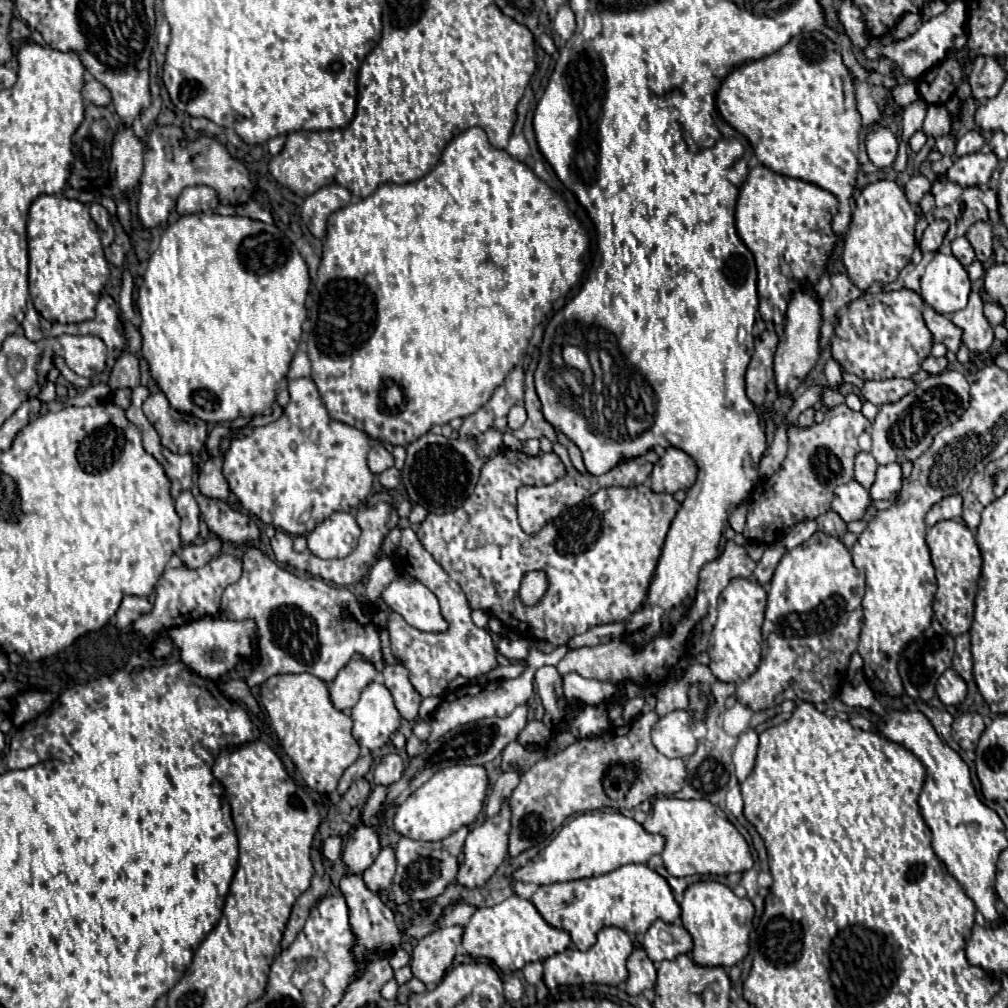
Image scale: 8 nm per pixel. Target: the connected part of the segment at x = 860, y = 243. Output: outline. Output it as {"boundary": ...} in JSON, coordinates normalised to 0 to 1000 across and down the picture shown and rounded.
{"boundary":[[[871,179],[859,183],[849,194],[849,206],[845,210],[843,226],[837,234],[835,260],[841,268],[841,276],[853,288],[861,288],[867,280],[887,280],[891,270],[903,260],[909,248],[907,224],[911,214],[901,200],[897,188],[887,179]]]}

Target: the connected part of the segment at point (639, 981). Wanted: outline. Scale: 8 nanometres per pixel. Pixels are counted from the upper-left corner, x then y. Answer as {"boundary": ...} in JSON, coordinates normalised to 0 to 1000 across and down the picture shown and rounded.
{"boundary":[[[631,940],[623,950],[623,972],[621,984],[625,988],[637,986],[641,980],[649,980],[652,971],[652,961],[647,952],[641,948],[637,940]]]}

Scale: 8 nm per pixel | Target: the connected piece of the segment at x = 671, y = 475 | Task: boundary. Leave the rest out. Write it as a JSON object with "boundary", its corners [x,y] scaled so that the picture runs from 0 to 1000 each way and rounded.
{"boundary":[[[665,442],[647,466],[647,486],[663,490],[683,486],[690,478],[690,470],[692,464],[688,456],[681,448]]]}

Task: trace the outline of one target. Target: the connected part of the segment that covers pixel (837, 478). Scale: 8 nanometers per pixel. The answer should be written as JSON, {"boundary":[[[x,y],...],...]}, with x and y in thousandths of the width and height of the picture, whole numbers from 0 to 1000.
{"boundary":[[[839,401],[819,407],[817,417],[804,425],[786,423],[782,429],[782,450],[772,468],[760,474],[742,500],[738,534],[754,540],[768,540],[766,534],[778,524],[784,524],[796,516],[810,514],[823,506],[825,488],[829,482],[847,474],[847,454],[851,444],[851,433],[863,423],[855,409],[843,407]]]}

